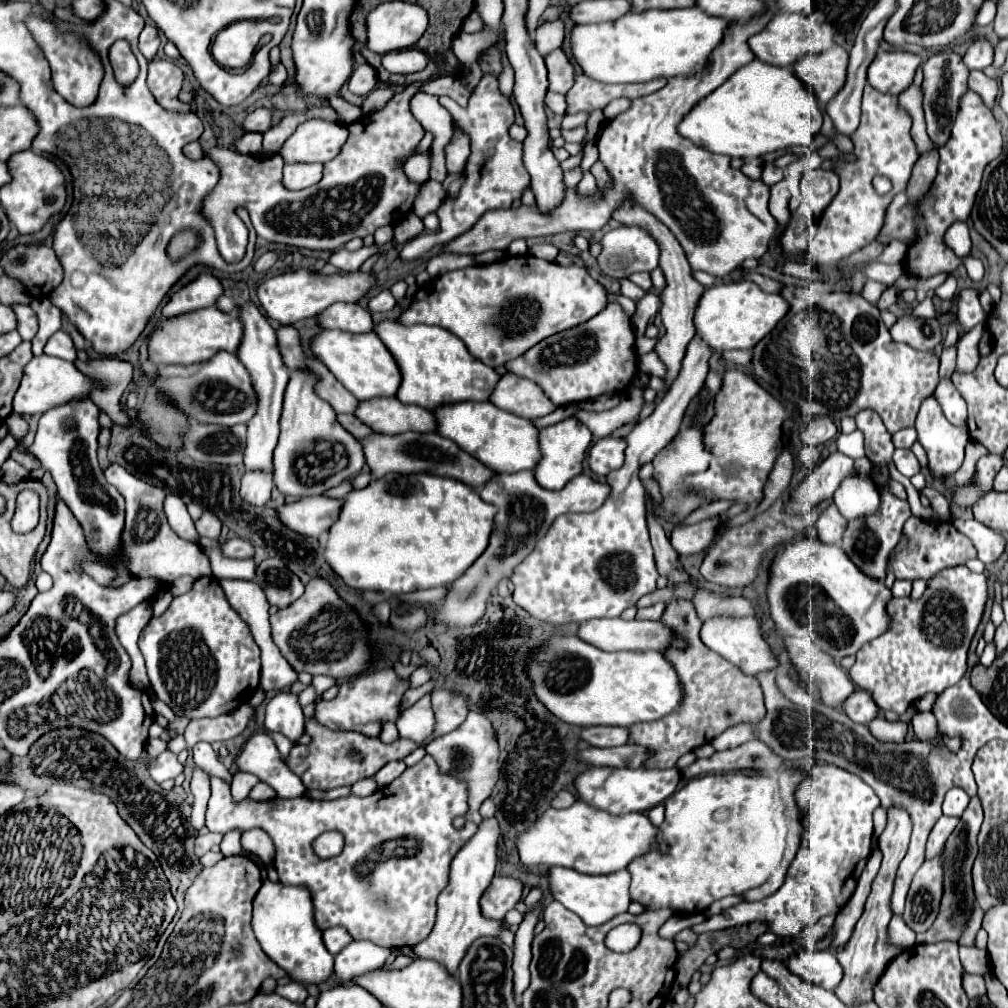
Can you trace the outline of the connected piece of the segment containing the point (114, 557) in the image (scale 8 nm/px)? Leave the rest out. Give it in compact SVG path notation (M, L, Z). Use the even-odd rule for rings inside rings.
M76 401L44 413L38 421L36 439L30 445L30 453L40 459L41 467L30 473L30 478L40 480L44 473L50 471L56 485L58 495L64 499L76 521L80 523L86 545L92 553L98 555L98 563L116 571L110 587L120 587L132 579L132 573L122 561L122 529L124 529L124 497L104 479L104 473L96 459L98 447L98 415L100 409L90 401Z

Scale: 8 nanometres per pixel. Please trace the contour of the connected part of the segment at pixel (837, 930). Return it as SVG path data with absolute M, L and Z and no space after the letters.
M876 847L870 855L870 861L866 863L866 869L862 871L860 875L860 881L858 881L858 887L852 895L852 899L848 901L848 905L838 913L836 917L836 923L834 923L834 941L832 941L832 947L838 947L838 945L844 945L852 931L854 931L854 925L856 921L860 919L862 915L862 909L864 909L864 903L868 899L868 893L870 893L870 885L880 869L880 861L882 861L882 851Z

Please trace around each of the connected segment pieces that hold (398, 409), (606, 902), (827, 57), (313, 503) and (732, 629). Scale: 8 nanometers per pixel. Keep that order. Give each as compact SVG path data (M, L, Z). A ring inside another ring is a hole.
M376 397L358 403L358 413L354 413L366 427L376 433L398 435L406 431L428 433L436 429L434 415L418 405L404 405L396 397Z
M550 867L548 869L548 889L556 901L560 901L566 909L574 911L586 925L602 925L610 921L614 915L628 911L630 897L630 873L626 869L608 875L584 875L566 867Z
M834 45L818 55L800 57L794 65L796 77L816 95L818 103L828 103L846 81L848 53Z
M304 497L278 507L280 521L306 537L320 537L338 519L344 501L332 497Z
M710 617L702 623L700 629L700 639L702 643L720 653L724 659L728 659L730 663L734 663L736 667L740 667L746 675L756 675L760 671L768 671L768 669L778 669L778 661L772 655L768 643L764 641L764 637L760 635L760 623L754 617Z

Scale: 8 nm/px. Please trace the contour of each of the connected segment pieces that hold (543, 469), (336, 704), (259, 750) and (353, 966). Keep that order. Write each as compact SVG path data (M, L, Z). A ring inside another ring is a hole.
M574 417L548 425L548 427L542 427L538 433L538 443L540 443L538 449L540 449L542 457L538 461L538 467L534 469L536 483L544 489L562 489L570 481L570 477L580 475L582 459L584 459L584 453L586 453L590 441L592 441L592 433L588 431L588 427L582 425Z
M382 667L376 671L368 671L368 675L360 675L354 679L348 679L340 685L340 693L336 699L332 701L318 701L316 703L316 711L314 711L314 719L332 729L332 731L358 731L364 733L368 737L378 737L382 723L384 721L396 721L400 711L400 699L404 695L404 691L408 689L408 681L400 681L394 673L394 669L390 667Z
M252 735L240 749L236 765L240 771L258 775L282 799L298 797L306 791L302 781L280 761L280 753L270 735Z
M352 941L336 955L334 973L336 977L348 981L354 975L382 967L390 953L392 953L390 949L374 945L370 941Z

